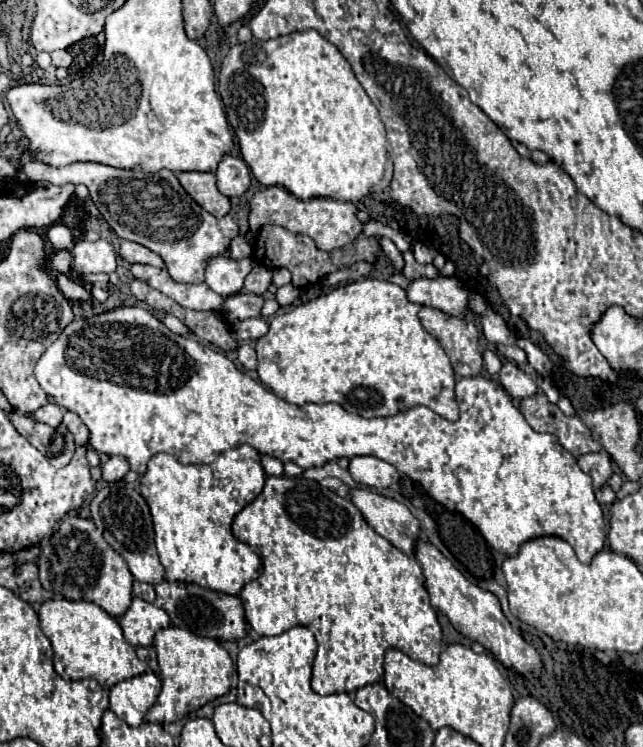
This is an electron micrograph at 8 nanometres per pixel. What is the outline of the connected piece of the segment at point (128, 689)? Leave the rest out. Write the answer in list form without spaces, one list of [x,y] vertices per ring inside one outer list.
[[[153,672],[123,680],[109,690],[111,710],[129,726],[141,726],[147,710],[155,704],[161,692],[161,680]]]

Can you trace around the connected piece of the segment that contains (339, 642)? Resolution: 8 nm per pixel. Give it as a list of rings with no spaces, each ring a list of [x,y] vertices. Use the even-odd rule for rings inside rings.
[[[269,476],[265,482],[263,492],[251,502],[247,504],[233,520],[233,536],[239,542],[245,542],[249,546],[257,546],[261,556],[263,556],[263,572],[257,580],[249,582],[243,586],[241,590],[241,602],[245,608],[245,618],[247,624],[259,634],[259,636],[277,636],[285,630],[291,628],[291,612],[295,614],[297,622],[301,626],[307,626],[317,640],[317,656],[313,662],[313,678],[311,678],[311,686],[317,694],[325,696],[325,694],[337,694],[337,692],[355,692],[361,686],[373,684],[373,682],[381,682],[383,680],[383,654],[387,648],[399,648],[401,652],[405,652],[409,658],[435,666],[439,662],[439,652],[441,652],[441,626],[437,622],[437,612],[431,608],[429,604],[429,594],[425,592],[423,586],[423,572],[421,566],[417,564],[415,558],[407,556],[405,552],[397,550],[391,542],[387,542],[383,536],[379,536],[361,516],[361,512],[355,508],[355,504],[347,498],[337,496],[337,492],[323,488],[319,482],[315,480],[307,480],[303,476],[299,478],[289,478],[289,476]]]

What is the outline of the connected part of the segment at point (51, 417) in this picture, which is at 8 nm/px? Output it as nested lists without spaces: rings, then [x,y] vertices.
[[[49,402],[49,404],[41,406],[39,410],[35,410],[35,418],[39,422],[45,422],[45,424],[53,426],[53,428],[57,428],[61,424],[61,416],[63,416],[63,408],[59,408],[53,402]]]

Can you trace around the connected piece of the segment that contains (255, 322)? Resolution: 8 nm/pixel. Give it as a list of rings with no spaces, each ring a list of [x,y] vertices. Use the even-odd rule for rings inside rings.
[[[251,318],[251,320],[243,320],[237,324],[237,328],[233,328],[237,334],[239,342],[245,340],[259,340],[261,336],[265,336],[265,332],[269,330],[269,324],[263,318]]]

